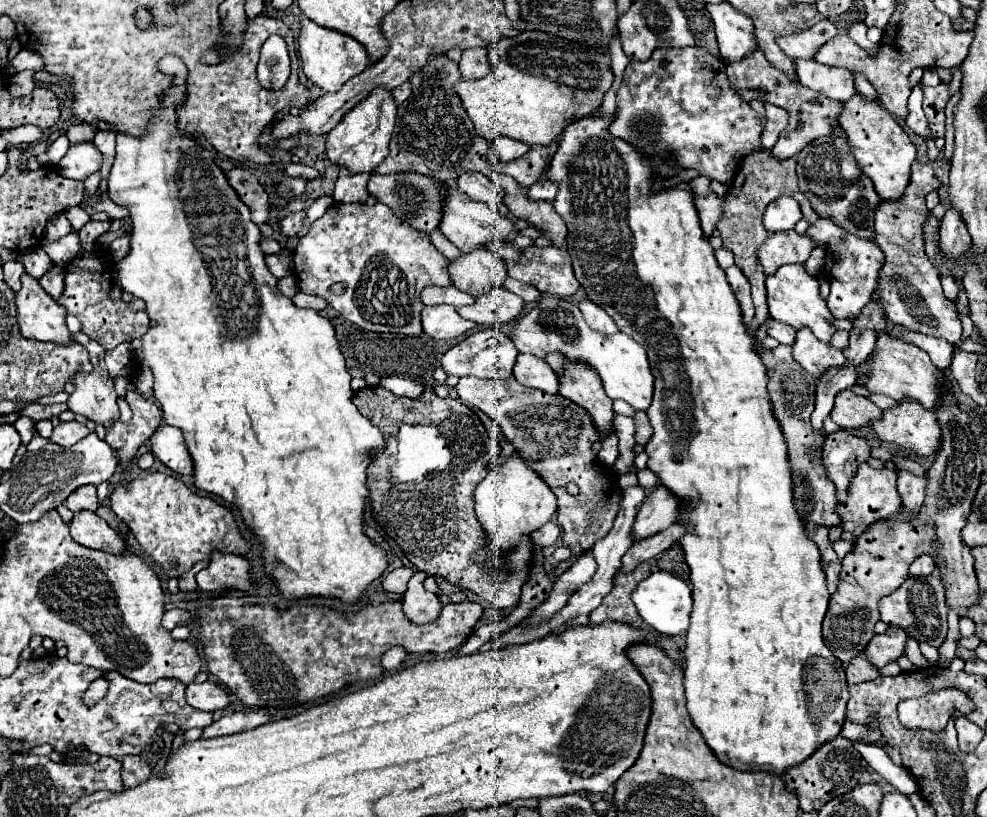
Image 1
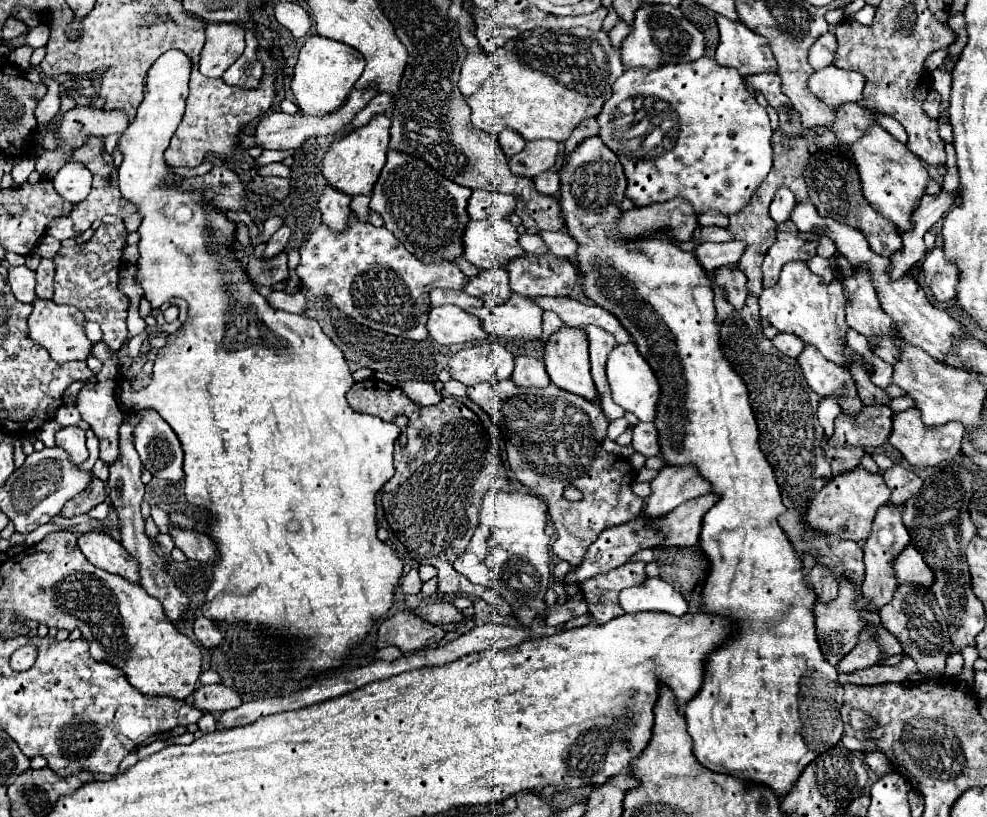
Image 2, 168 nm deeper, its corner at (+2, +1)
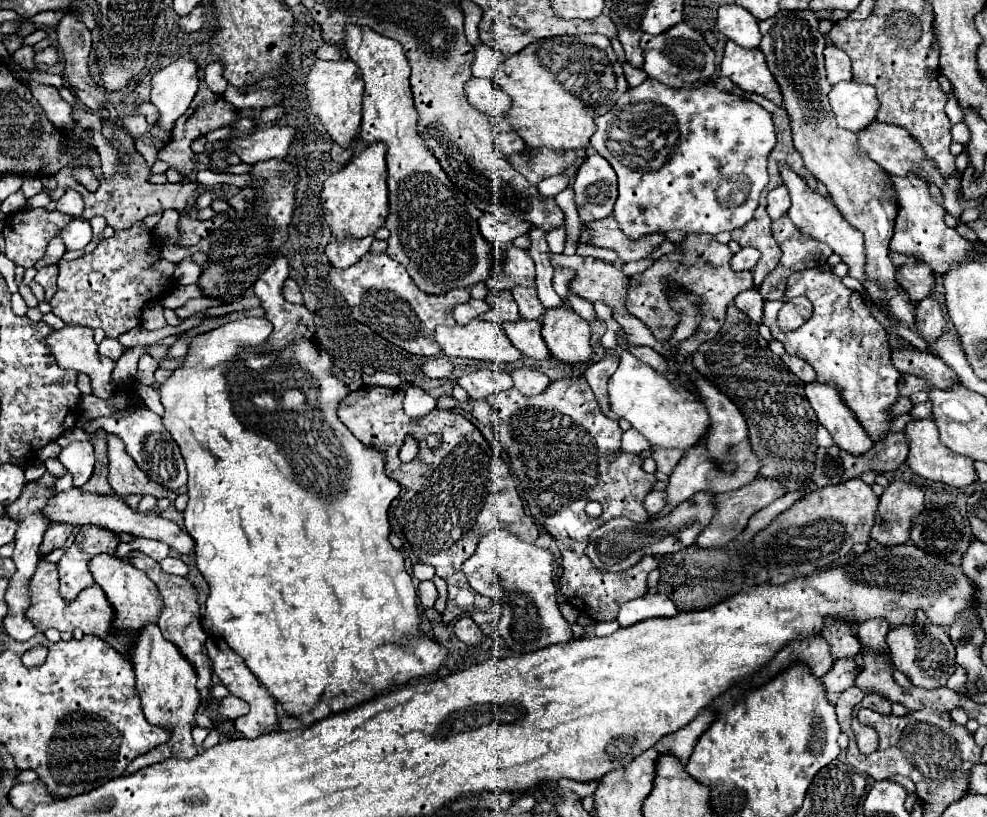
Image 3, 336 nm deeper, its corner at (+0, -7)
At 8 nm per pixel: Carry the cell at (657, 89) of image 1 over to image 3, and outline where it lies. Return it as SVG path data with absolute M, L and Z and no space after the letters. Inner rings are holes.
M653 78L641 86L629 88L617 104L595 120L597 132L591 138L591 148L601 154L617 174L619 196L615 202L613 218L627 238L639 240L653 232L693 232L693 234L719 234L743 228L759 204L759 194L769 182L767 156L775 146L775 128L771 114L759 104L721 92L713 82L701 88L673 90ZM621 142L635 150L621 150Z

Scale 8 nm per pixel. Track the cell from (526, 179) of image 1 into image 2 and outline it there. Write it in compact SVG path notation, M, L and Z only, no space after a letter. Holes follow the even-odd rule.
M535 140L527 142L523 152L509 158L509 168L517 176L535 178L537 174L549 170L557 160L559 144L553 140Z

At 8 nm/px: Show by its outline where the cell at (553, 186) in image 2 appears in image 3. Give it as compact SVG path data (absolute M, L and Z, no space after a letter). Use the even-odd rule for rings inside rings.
M557 174L557 176L551 176L547 180L543 180L537 190L543 194L543 196L557 196L559 192L563 192L565 188L569 186L569 176L567 174Z

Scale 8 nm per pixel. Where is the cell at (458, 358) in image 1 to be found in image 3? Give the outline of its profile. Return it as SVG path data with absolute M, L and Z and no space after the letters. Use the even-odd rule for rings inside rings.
M477 370L477 372L469 372L465 376L461 376L457 380L457 384L461 388L467 390L467 394L473 400L485 400L489 398L493 392L499 390L509 390L513 386L513 380L507 372L493 372L493 370Z

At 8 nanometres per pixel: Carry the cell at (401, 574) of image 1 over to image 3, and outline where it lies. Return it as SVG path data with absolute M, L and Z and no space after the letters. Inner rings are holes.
M419 582L417 594L419 594L423 608L433 608L433 604L437 600L437 588L435 588L433 582Z

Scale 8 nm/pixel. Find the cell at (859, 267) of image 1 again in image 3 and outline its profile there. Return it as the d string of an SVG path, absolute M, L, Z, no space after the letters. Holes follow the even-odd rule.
M905 346L899 350L891 350L891 364L901 374L913 374L929 384L937 384L937 388L949 388L949 384L959 384L953 370L939 358L925 352L919 352L913 346Z

